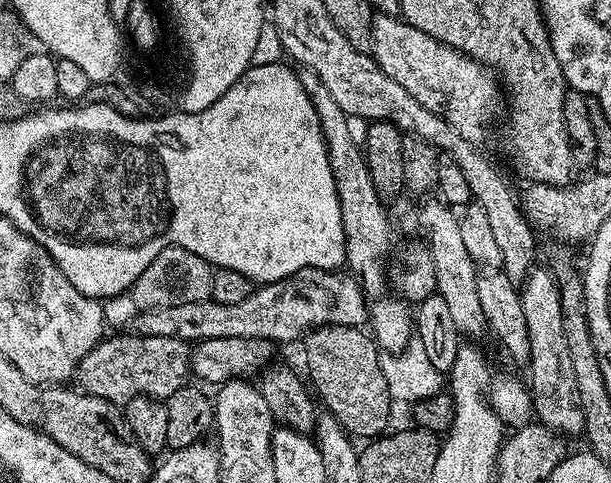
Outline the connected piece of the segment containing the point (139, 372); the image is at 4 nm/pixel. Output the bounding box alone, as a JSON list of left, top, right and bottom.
[78,332,190,404]

